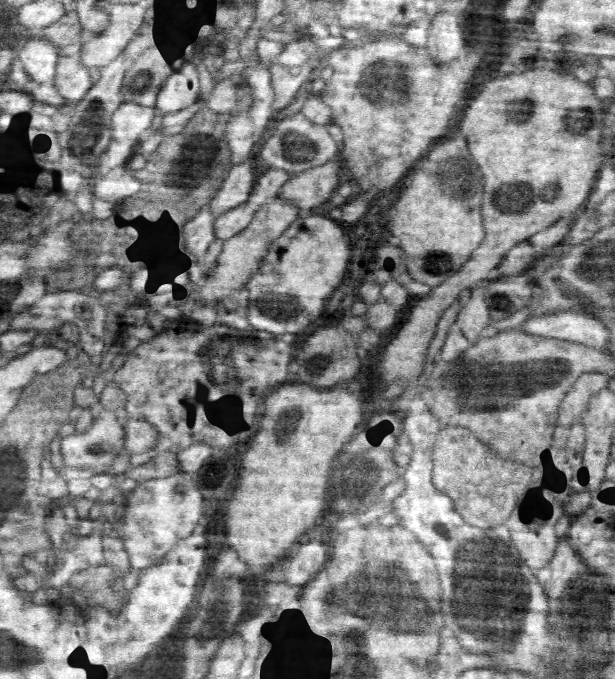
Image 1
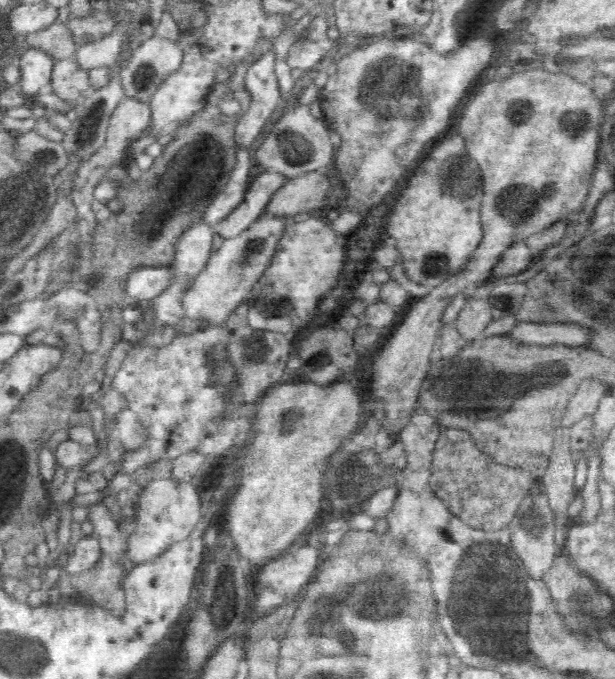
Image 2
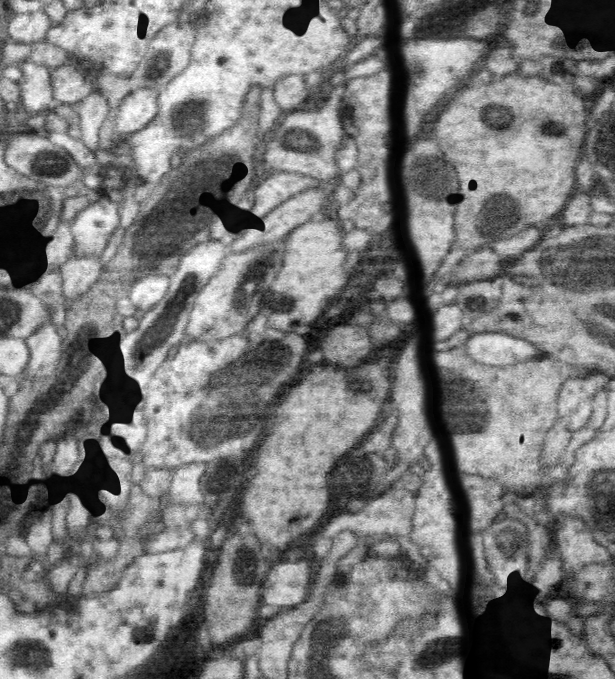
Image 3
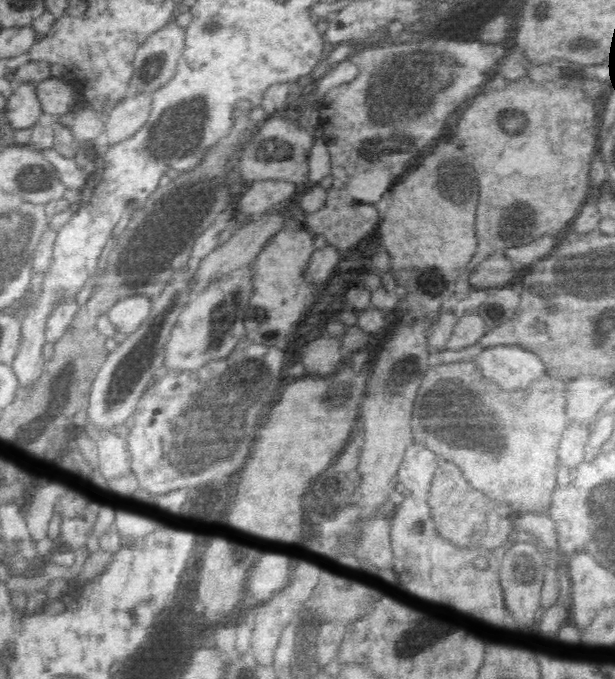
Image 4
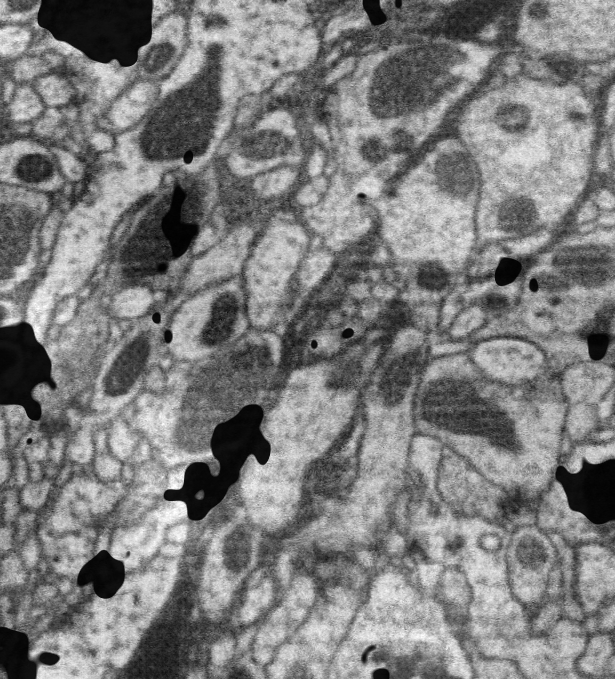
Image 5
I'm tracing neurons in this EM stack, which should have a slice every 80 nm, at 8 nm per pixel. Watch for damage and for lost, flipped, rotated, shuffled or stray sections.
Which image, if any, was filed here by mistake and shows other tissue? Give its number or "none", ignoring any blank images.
none

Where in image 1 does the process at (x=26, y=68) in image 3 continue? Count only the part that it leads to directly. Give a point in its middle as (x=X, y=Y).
(x=39, y=56)

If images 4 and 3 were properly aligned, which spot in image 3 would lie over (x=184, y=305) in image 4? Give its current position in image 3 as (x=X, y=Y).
(x=200, y=290)

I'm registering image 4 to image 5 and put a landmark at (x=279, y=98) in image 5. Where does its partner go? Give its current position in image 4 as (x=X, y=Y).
(x=277, y=104)

